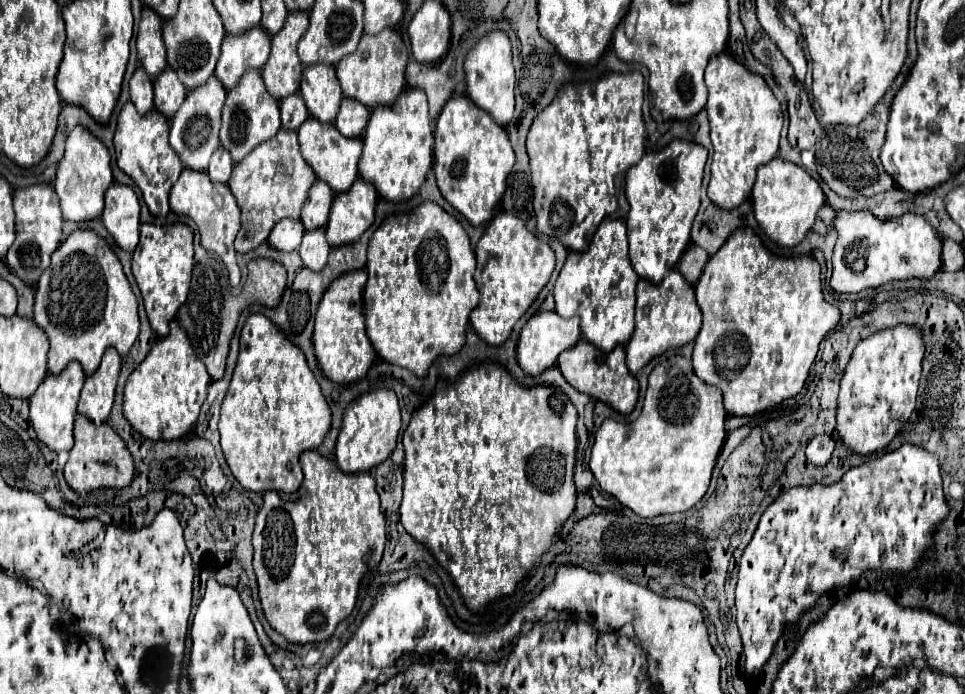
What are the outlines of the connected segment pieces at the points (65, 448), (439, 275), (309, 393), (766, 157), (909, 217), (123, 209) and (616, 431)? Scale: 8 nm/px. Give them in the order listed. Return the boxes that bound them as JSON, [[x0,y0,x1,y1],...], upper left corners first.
[[30,362,86,452],[364,202,480,378],[218,314,330,494],[706,54,782,210],[830,212,942,292],[102,184,140,252],[590,356,726,516]]

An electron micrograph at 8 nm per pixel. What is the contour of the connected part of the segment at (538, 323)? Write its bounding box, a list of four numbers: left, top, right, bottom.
[516,312,580,376]

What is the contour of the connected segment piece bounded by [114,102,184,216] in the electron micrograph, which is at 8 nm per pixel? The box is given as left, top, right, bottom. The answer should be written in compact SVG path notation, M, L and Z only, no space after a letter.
M128 102L118 116L118 128L114 134L118 168L138 184L138 188L142 190L144 202L154 216L166 216L170 212L168 194L176 184L176 180L180 178L180 172L184 170L180 158L176 156L176 152L172 152L168 144L168 130L170 130L168 120L160 112L152 110L150 114L140 116L134 104Z

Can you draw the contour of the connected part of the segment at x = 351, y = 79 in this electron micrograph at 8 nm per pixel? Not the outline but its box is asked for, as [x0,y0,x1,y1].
[334,28,408,108]

